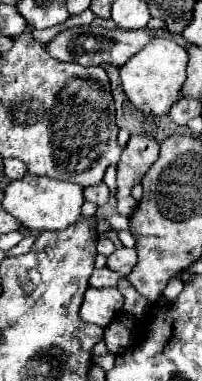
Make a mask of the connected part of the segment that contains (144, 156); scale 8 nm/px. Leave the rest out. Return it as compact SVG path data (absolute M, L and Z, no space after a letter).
M133 135L121 153L121 159L117 163L117 209L121 215L129 217L137 209L137 201L131 195L133 185L141 183L143 175L151 169L151 165L157 161L159 145L151 139L145 139L143 135Z

